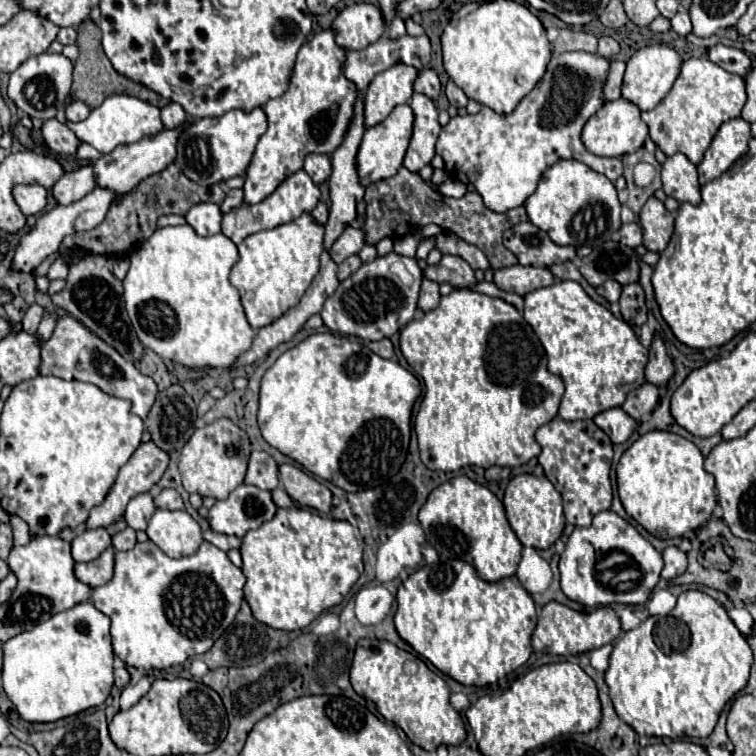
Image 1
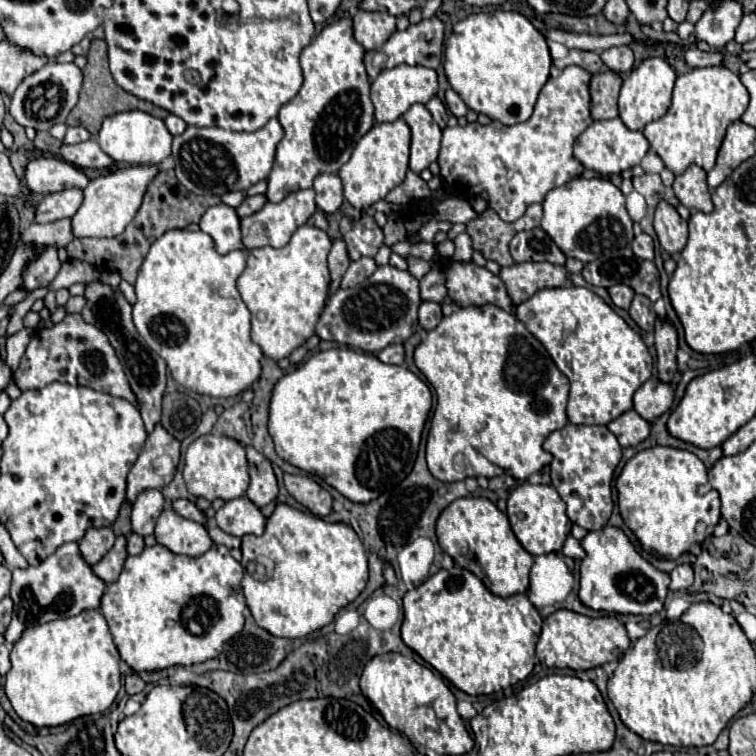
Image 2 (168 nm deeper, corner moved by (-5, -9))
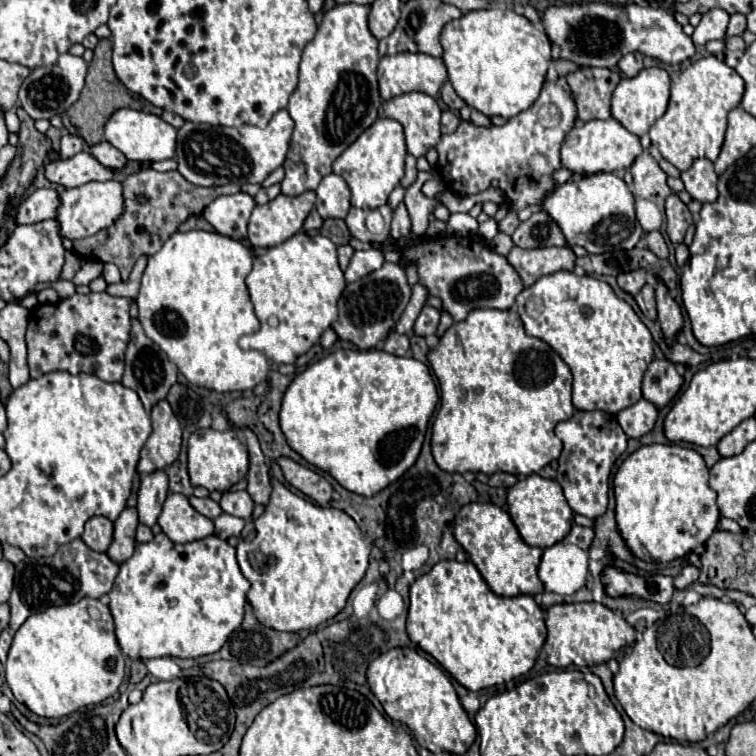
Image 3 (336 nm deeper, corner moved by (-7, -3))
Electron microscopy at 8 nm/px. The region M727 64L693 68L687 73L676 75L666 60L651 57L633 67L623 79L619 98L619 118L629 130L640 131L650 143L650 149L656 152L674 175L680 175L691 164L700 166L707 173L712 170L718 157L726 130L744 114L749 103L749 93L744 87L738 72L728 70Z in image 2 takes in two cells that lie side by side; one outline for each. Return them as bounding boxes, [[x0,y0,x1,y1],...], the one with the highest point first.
[[617,57,676,132],[643,64,749,175]]

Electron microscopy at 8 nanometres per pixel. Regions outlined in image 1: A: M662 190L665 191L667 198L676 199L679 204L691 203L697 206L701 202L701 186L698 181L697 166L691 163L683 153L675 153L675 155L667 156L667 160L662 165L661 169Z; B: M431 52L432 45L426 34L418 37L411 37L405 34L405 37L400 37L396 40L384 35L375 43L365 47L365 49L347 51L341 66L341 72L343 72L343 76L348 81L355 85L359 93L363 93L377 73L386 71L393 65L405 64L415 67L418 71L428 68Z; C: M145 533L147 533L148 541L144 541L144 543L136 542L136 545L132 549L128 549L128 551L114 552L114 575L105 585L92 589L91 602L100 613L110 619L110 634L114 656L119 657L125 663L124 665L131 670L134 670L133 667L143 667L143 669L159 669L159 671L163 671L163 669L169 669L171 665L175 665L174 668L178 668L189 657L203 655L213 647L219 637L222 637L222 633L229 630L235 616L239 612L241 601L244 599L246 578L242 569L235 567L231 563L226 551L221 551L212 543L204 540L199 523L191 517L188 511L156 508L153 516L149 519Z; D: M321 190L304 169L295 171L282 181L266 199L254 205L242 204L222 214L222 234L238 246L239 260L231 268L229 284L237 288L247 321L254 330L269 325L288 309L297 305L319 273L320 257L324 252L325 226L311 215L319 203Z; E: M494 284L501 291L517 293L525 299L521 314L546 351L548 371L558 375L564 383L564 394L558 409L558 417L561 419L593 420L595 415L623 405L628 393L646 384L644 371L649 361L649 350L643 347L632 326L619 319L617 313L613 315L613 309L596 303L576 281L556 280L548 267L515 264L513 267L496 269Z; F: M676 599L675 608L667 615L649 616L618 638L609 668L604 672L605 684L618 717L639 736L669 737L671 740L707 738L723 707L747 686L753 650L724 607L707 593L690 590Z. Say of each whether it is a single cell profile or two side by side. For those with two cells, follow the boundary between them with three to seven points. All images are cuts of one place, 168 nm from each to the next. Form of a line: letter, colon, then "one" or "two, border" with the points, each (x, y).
A: one
B: one
C: two, border (149, 540), (152, 540), (171, 557), (195, 552), (204, 540)
D: two, border (309, 212), (304, 210), (286, 222), (253, 232), (237, 245)
E: two, border (557, 281), (547, 286), (536, 288), (524, 297)
F: one

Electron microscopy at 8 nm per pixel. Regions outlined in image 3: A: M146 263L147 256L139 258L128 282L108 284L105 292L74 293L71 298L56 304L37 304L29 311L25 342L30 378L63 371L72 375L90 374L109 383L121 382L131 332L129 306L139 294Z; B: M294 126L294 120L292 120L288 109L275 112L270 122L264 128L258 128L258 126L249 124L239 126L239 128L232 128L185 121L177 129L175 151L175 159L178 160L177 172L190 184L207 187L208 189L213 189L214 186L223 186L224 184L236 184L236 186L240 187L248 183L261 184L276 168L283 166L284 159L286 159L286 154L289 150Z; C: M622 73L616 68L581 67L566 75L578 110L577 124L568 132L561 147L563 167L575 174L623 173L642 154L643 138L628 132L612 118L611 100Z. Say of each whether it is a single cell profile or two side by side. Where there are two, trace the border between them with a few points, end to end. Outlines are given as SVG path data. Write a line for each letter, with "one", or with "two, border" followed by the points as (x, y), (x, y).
A: two, border (105, 290), (112, 295), (129, 297), (133, 300)
B: one
C: two, border (611, 117), (594, 118), (577, 121)

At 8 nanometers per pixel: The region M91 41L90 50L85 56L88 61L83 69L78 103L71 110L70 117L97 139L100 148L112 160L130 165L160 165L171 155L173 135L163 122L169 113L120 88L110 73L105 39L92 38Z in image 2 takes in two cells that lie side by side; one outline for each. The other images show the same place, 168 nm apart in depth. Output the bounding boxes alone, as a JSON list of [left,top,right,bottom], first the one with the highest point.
[[70,38,169,138],[96,110,173,165]]

